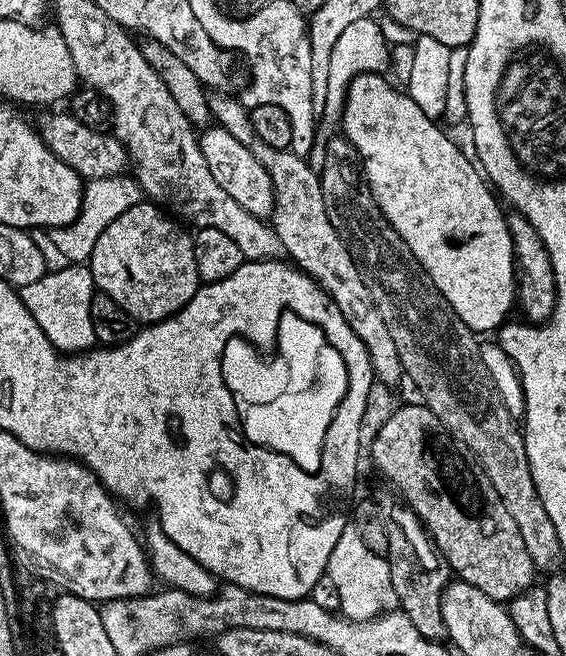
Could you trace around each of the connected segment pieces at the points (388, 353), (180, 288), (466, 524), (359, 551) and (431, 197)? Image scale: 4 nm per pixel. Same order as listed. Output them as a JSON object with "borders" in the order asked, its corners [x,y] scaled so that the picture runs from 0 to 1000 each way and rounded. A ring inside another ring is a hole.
{"borders":[[[[382,143],[373,148],[373,181],[387,194],[413,204],[413,210],[420,210],[420,216],[428,216],[428,223],[442,227],[456,241],[456,247],[470,253],[488,291],[488,320],[477,331],[477,340],[486,348],[507,392],[525,409],[551,422],[569,442],[576,442],[576,448],[583,448],[585,457],[597,466],[597,473],[602,473],[618,500],[648,527],[659,575],[691,591],[698,590],[703,576],[708,578],[712,572],[703,530],[675,486],[675,479],[661,463],[654,442],[647,442],[647,430],[640,430],[640,418],[618,381],[604,369],[597,351],[590,351],[576,326],[576,308],[569,308],[569,284],[560,258],[551,258],[539,239],[525,238],[514,229],[479,226],[470,223],[470,216],[454,213],[440,166],[433,165],[415,145],[396,145],[403,143]]],[[[249,308],[230,314],[230,320],[201,332],[201,338],[194,338],[187,351],[180,351],[173,369],[166,369],[159,392],[163,428],[175,444],[194,448],[194,454],[208,460],[242,492],[263,494],[295,488],[311,480],[336,454],[343,454],[357,431],[343,393],[343,360],[330,351],[334,352],[323,340],[313,338],[288,316],[274,309]]],[[[747,613],[733,614],[708,614],[689,631],[655,674],[657,707],[701,744],[698,748],[710,758],[712,767],[733,780],[754,805],[765,829],[777,837],[777,846],[792,855],[793,867],[811,883],[830,893],[845,893],[845,899],[866,912],[901,916],[949,889],[951,873],[929,838],[929,826],[922,826],[922,814],[915,814],[908,790],[901,790],[894,771],[887,771],[880,747],[873,747],[841,697],[816,686],[806,666],[788,655],[788,649],[781,649],[776,637]]],[[[615,797],[604,808],[604,820],[590,831],[590,845],[583,845],[580,858],[578,883],[587,883],[587,896],[594,901],[594,909],[601,913],[599,931],[618,945],[652,945],[663,939],[677,939],[682,933],[701,931],[703,919],[696,902],[696,887],[689,884],[689,863],[680,849],[661,845],[647,826],[629,813],[629,802]]],[[[668,110],[640,113],[633,119],[625,119],[625,125],[615,133],[615,146],[608,152],[604,191],[608,189],[610,203],[606,201],[606,206],[611,209],[615,218],[622,221],[627,236],[640,245],[641,267],[657,288],[661,302],[668,308],[675,326],[693,340],[696,351],[703,351],[703,357],[710,357],[717,375],[724,375],[724,381],[731,381],[731,393],[739,393],[739,399],[746,399],[753,418],[760,418],[767,436],[774,436],[774,442],[784,450],[788,460],[795,460],[802,479],[809,479],[809,485],[816,485],[816,491],[823,491],[823,497],[830,497],[836,506],[843,509],[869,505],[869,508],[875,508],[899,486],[898,474],[908,470],[908,465],[913,462],[912,389],[908,387],[908,375],[905,373],[905,358],[898,349],[898,329],[894,323],[883,319],[885,306],[873,297],[864,276],[857,273],[850,258],[836,248],[830,238],[830,245],[827,245],[825,235],[776,195],[774,191],[777,189],[769,181],[756,178],[740,166],[739,157],[726,151],[719,139],[707,136],[705,140],[698,134],[701,130],[691,120],[686,120],[687,123],[678,120],[686,119],[680,119]]]]}

